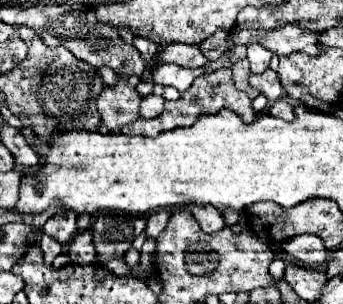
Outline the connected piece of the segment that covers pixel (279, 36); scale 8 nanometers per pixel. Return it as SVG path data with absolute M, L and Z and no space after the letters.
M286 24L278 30L236 30L232 36L234 44L252 44L258 42L264 48L272 50L278 56L288 56L292 52L306 52L308 56L316 56L320 50L318 34L308 32L296 24Z

